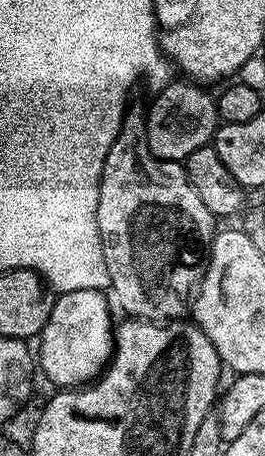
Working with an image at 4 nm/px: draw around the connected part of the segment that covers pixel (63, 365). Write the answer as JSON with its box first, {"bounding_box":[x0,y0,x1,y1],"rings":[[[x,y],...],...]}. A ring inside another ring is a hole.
{"bounding_box":[39,289,115,387],"rings":[[[100,289],[71,291],[60,294],[52,302],[50,317],[40,331],[39,369],[57,387],[81,387],[92,382],[113,356],[115,320],[109,314],[110,298]]]}

